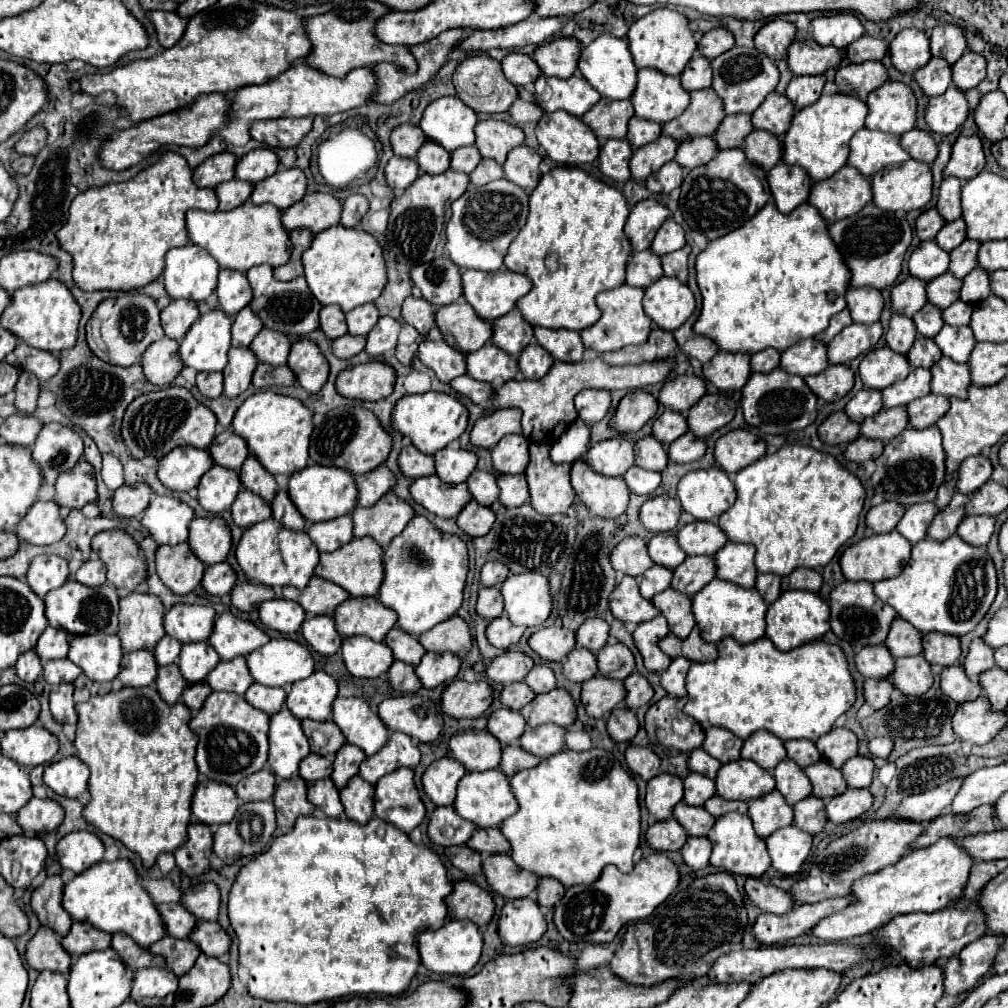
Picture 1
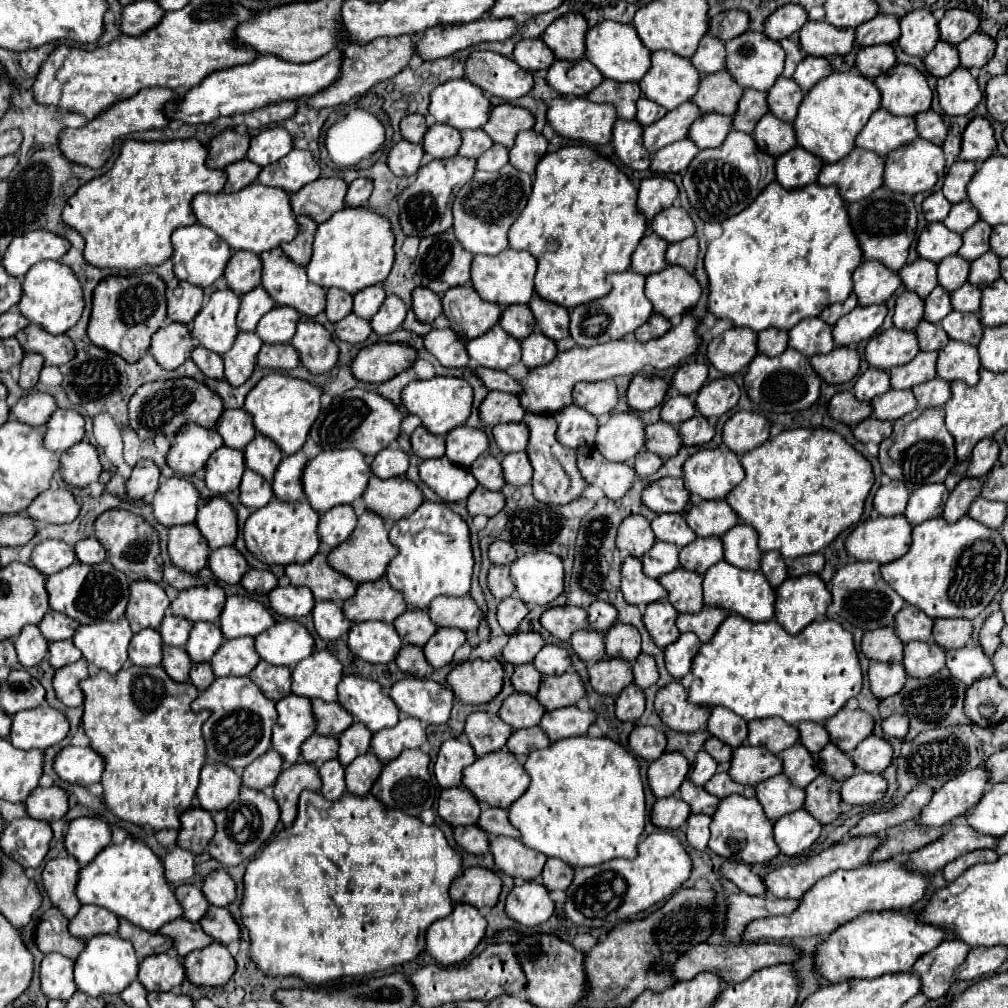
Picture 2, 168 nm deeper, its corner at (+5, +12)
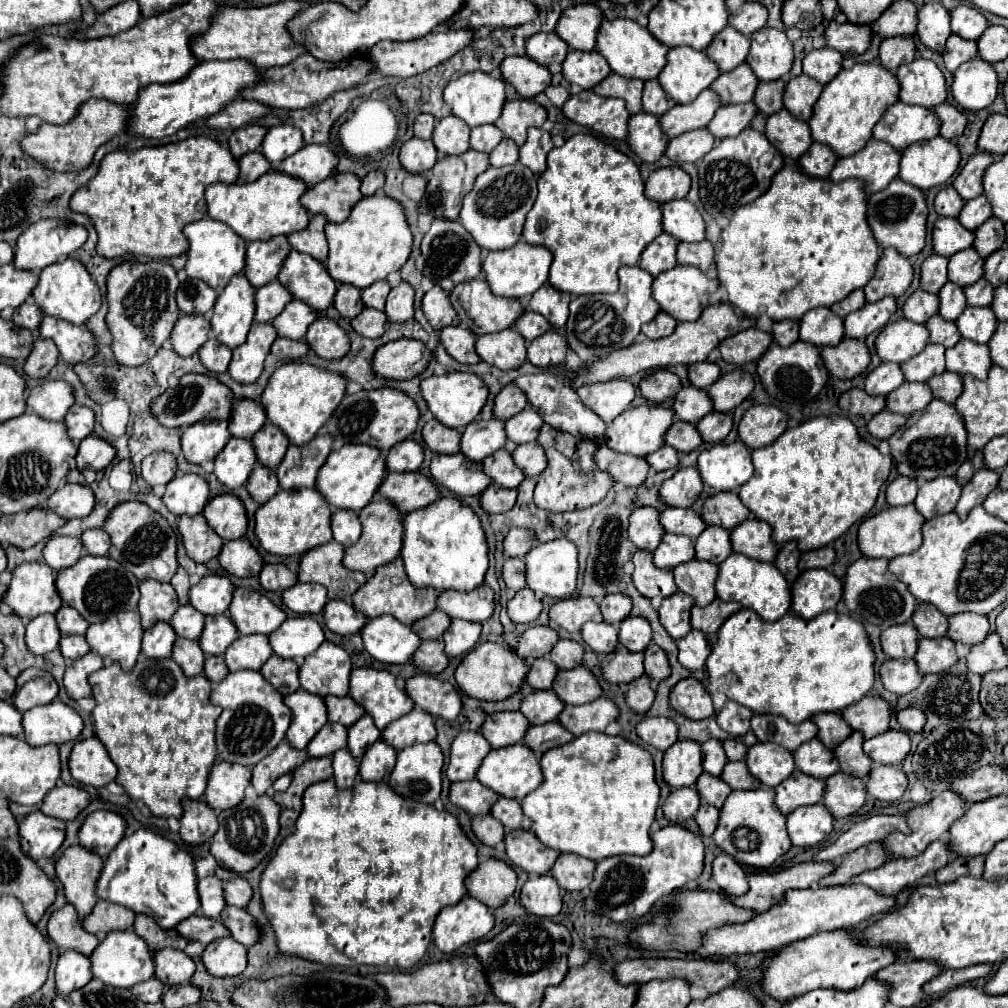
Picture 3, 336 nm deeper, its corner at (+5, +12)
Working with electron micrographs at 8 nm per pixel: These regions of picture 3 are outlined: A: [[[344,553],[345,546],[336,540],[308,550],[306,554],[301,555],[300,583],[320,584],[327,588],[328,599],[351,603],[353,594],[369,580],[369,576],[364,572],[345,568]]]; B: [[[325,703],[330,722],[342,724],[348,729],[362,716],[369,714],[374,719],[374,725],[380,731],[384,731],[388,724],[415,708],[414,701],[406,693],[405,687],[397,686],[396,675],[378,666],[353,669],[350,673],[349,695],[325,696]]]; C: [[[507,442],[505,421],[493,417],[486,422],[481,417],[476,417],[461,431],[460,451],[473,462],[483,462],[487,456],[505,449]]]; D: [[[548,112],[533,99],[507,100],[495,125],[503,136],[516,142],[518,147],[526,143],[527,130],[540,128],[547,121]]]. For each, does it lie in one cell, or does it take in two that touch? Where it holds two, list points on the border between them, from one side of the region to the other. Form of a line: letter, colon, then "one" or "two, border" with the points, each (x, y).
A: one
B: two, border (348, 695), (358, 703), (366, 713)
C: one
D: one

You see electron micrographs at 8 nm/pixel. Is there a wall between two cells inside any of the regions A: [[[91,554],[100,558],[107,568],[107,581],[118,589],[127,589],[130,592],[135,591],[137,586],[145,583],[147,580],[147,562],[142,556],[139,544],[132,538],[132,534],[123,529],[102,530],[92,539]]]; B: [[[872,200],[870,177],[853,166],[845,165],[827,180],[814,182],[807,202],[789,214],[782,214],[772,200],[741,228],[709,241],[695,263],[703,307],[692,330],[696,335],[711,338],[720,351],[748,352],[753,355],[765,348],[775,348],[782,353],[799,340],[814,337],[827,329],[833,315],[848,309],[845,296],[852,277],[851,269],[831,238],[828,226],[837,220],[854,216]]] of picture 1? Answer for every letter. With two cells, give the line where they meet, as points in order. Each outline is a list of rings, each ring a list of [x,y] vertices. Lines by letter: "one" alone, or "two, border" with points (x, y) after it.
A: one
B: two, border (807, 202), (812, 204), (829, 223)

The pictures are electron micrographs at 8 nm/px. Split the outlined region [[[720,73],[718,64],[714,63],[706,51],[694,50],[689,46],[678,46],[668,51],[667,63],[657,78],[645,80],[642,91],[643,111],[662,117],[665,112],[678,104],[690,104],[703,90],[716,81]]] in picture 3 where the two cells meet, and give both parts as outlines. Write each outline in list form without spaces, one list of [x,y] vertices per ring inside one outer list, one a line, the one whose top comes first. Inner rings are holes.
[[[678,46],[668,51],[667,63],[657,80],[669,99],[678,104],[690,104],[720,75],[718,64],[710,59],[706,51]]]
[[[657,78],[645,80],[642,91],[643,111],[662,117],[670,108],[676,106],[674,99],[669,99]]]

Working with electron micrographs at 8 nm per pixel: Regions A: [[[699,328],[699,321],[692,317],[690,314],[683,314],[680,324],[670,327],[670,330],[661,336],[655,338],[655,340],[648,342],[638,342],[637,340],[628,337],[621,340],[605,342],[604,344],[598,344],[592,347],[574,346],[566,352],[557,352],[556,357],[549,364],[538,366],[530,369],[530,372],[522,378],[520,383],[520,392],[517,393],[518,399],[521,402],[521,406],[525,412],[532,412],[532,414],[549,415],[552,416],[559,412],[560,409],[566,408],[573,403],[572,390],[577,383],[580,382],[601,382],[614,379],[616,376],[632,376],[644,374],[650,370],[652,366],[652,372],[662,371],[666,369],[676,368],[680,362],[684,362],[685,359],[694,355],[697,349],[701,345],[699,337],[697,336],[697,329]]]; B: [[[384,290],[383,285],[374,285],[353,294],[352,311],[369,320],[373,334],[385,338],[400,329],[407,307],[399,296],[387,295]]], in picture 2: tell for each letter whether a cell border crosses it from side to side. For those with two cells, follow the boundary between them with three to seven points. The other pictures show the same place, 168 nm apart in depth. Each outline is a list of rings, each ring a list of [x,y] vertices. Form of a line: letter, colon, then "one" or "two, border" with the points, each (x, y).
A: one
B: two, border (387, 295), (375, 313), (368, 319)

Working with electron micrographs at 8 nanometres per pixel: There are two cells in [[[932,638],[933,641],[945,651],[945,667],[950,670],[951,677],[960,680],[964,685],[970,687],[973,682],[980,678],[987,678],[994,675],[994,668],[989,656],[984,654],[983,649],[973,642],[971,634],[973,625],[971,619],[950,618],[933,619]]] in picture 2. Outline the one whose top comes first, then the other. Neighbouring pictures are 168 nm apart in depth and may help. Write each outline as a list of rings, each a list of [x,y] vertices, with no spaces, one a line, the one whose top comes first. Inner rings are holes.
[[[950,618],[950,619],[933,619],[932,638],[933,641],[944,649],[963,648],[969,645],[973,640],[973,625],[971,619]]]
[[[973,641],[963,648],[945,651],[945,667],[950,670],[952,678],[967,687],[980,678],[994,675],[990,657]]]

